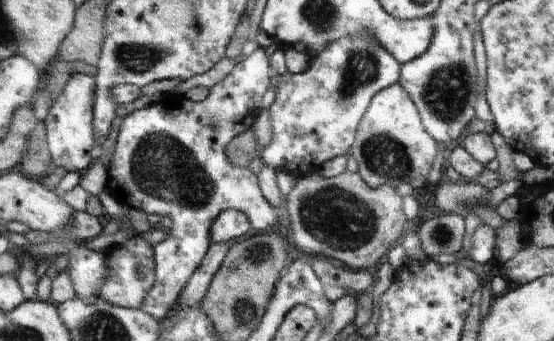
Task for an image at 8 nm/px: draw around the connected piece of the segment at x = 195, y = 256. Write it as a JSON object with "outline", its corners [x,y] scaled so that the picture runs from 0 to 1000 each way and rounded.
{"outline":[[[466,141],[451,164],[442,164],[437,182],[424,188],[408,229],[379,261],[368,296],[350,302],[332,279],[309,270],[296,293],[285,293],[285,302],[271,305],[256,323],[242,323],[217,355],[206,463],[195,493],[195,557],[226,610],[253,610],[271,639],[300,630],[310,645],[296,707],[276,727],[282,827],[256,897],[256,909],[289,944],[305,933],[329,850],[361,783],[381,721],[381,669],[403,619],[421,613],[440,622],[453,669],[468,683],[487,680],[491,663],[505,651],[500,610],[473,575],[462,516],[448,490],[415,481],[406,452],[412,416],[462,361],[473,317],[473,287],[489,252],[489,223],[491,205],[478,147]]]}

